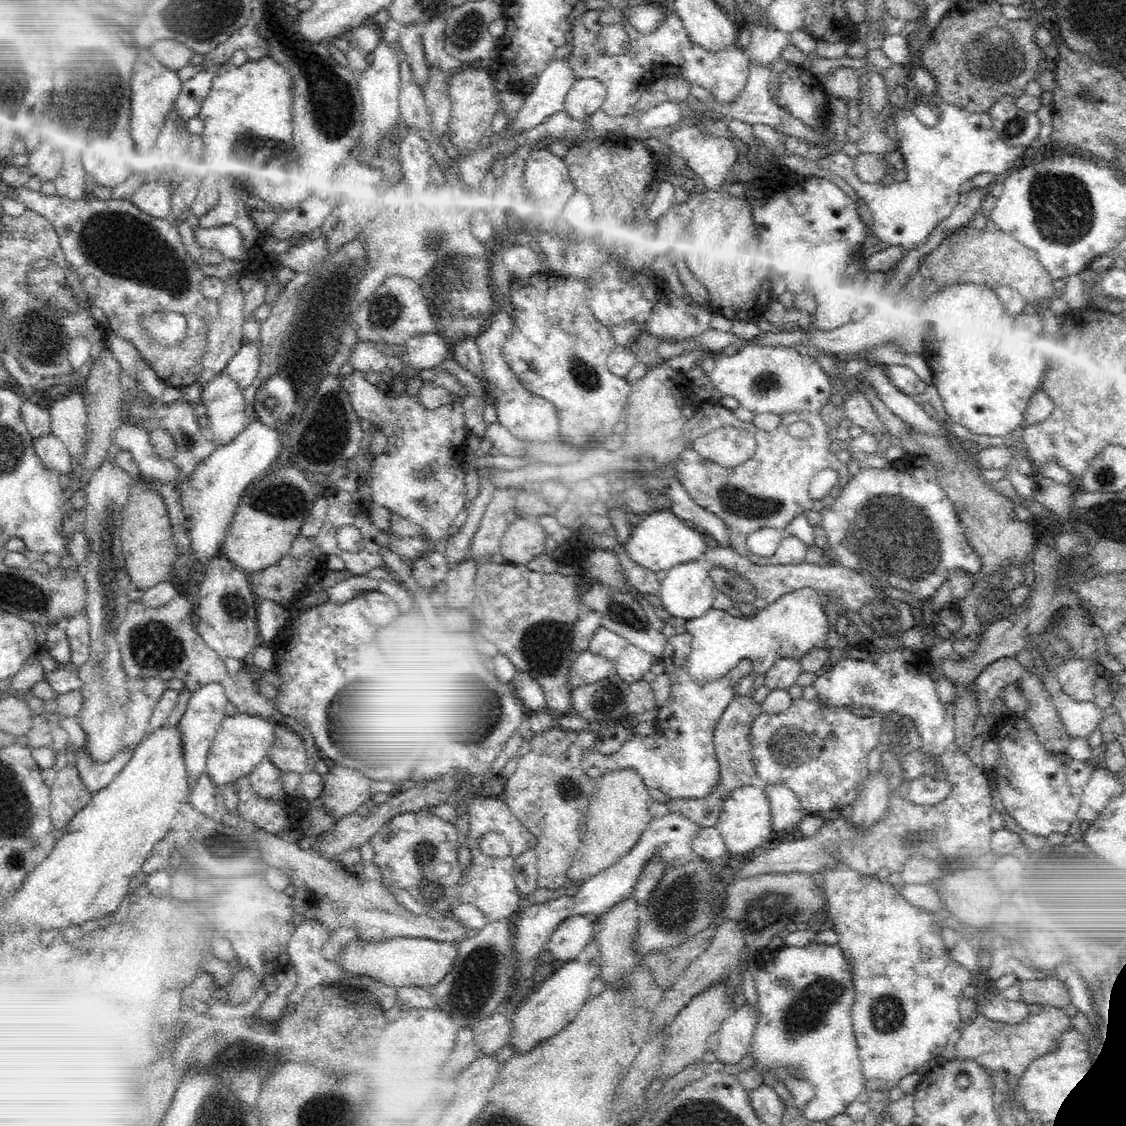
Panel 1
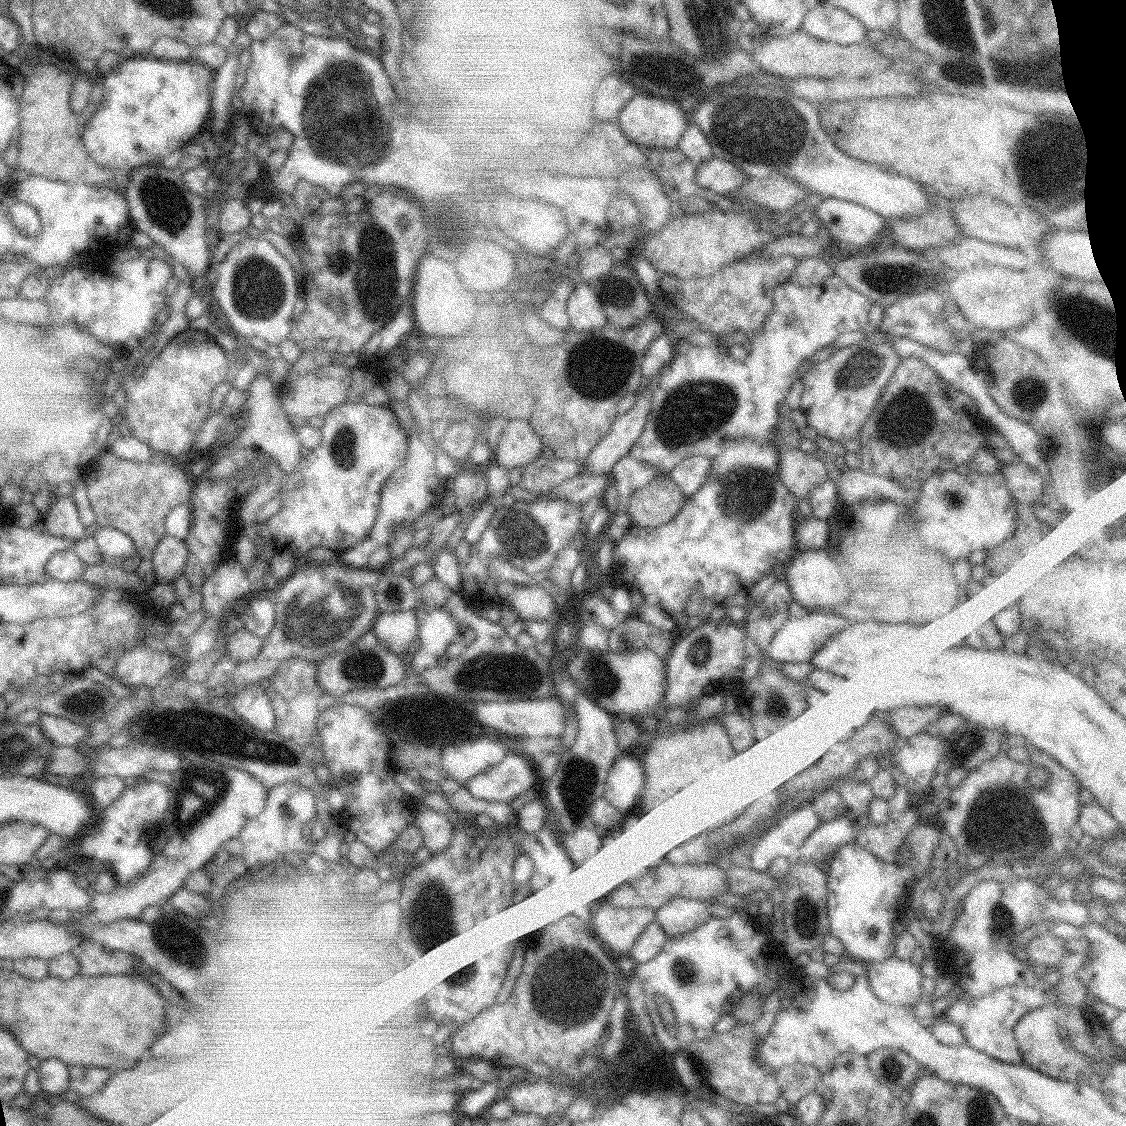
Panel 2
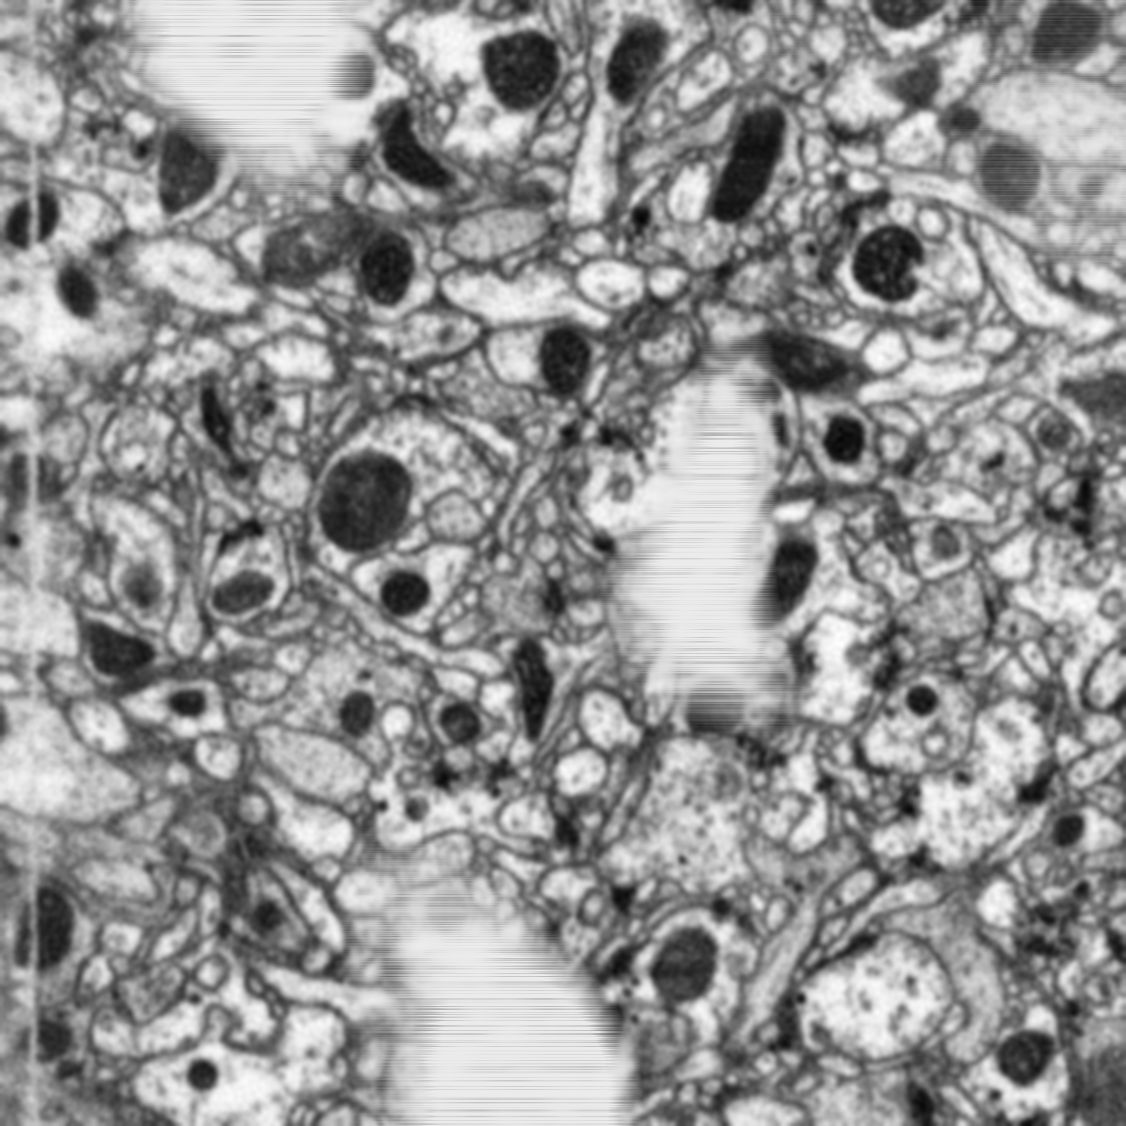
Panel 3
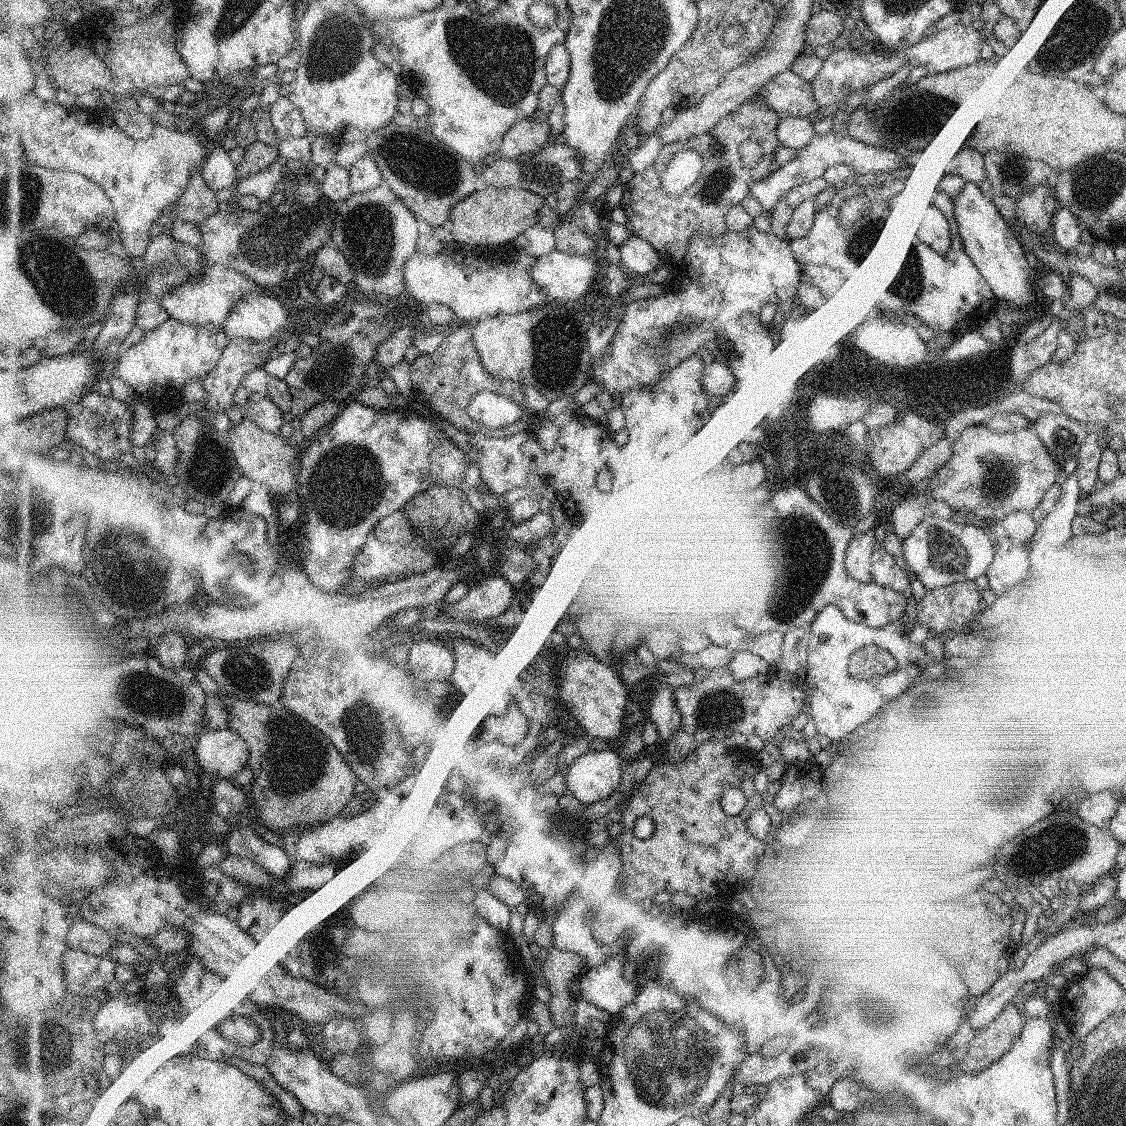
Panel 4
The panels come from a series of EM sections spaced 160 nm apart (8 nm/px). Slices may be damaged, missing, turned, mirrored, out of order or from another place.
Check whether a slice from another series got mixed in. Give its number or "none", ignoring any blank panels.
none

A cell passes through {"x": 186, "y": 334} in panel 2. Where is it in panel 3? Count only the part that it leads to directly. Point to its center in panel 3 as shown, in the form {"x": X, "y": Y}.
{"x": 895, "y": 740}

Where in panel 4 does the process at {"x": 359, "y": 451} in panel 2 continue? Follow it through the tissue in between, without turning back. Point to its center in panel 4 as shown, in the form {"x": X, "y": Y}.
{"x": 797, "y": 565}

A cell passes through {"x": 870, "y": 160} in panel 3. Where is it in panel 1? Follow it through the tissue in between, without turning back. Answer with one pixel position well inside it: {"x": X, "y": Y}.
{"x": 173, "y": 138}

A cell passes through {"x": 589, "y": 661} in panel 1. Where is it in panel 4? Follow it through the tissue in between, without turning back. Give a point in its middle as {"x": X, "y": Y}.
{"x": 432, "y": 662}

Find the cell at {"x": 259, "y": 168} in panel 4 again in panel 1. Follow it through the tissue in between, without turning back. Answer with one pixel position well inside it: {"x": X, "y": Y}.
{"x": 13, "y": 714}

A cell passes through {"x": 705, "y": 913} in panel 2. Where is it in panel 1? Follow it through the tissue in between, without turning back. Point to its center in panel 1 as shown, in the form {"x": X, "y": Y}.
{"x": 51, "y": 450}

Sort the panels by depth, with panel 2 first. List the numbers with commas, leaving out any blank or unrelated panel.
2, 1, 3, 4

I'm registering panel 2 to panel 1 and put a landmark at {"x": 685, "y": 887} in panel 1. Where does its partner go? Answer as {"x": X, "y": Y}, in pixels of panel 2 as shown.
{"x": 742, "y": 136}

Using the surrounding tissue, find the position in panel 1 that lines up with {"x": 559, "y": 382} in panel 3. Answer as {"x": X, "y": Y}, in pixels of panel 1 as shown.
{"x": 306, "y": 504}

